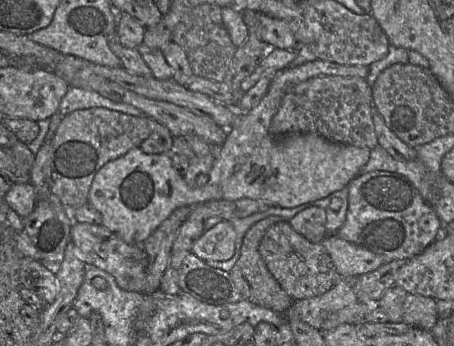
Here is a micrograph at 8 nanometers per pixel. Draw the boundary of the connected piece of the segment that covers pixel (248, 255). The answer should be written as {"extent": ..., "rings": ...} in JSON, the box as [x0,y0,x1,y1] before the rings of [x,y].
{"extent":[229,216,294,314],"rings":[[[270,216],[251,226],[243,238],[240,257],[229,272],[236,288],[239,290],[244,300],[273,310],[279,314],[285,314],[294,301],[287,295],[268,270],[259,253],[259,245],[267,230],[274,224],[282,221],[284,220],[280,216]]]}

